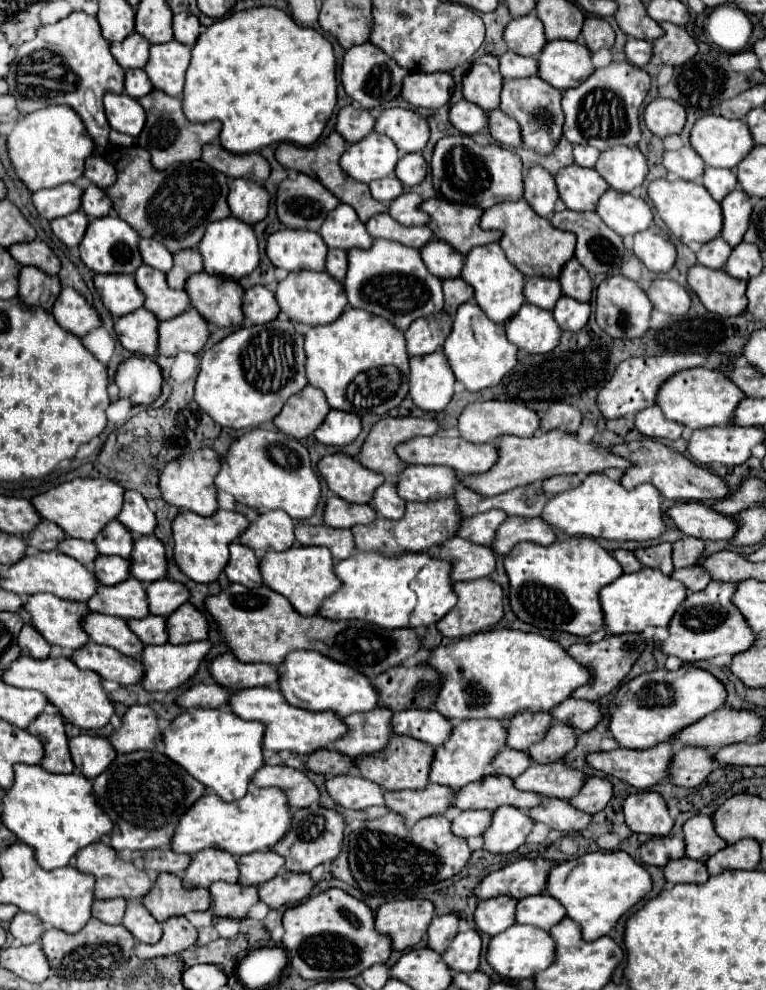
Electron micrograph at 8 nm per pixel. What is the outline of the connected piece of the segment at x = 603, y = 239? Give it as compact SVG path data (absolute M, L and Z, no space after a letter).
M564 209L560 213L552 215L552 225L564 231L572 231L578 237L578 245L576 245L576 259L590 271L592 277L600 275L600 273L610 273L614 269L620 267L622 257L624 257L624 243L622 237L612 231L594 211L586 211L586 213L578 213L578 211L570 211Z

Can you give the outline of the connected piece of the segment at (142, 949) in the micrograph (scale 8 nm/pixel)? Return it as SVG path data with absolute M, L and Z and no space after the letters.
M172 917L168 921L162 923L162 939L154 945L138 945L136 947L136 955L140 959L152 959L152 957L162 957L162 955L174 955L178 951L190 949L196 939L196 927L192 927L186 917Z

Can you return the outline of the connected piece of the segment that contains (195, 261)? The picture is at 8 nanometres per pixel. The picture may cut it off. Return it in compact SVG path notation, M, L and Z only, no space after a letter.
M198 249L178 251L174 255L174 267L172 271L168 271L168 283L174 289L184 289L186 279L200 271L204 271L204 263L202 263L202 255Z

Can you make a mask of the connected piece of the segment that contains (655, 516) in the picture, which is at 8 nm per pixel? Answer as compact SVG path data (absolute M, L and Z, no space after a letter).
M590 473L584 481L562 495L550 497L542 519L552 527L572 537L592 537L592 539L610 539L610 541L648 541L656 539L666 529L666 519L662 511L662 495L650 487L650 483L624 489L618 481L608 479L600 473Z

